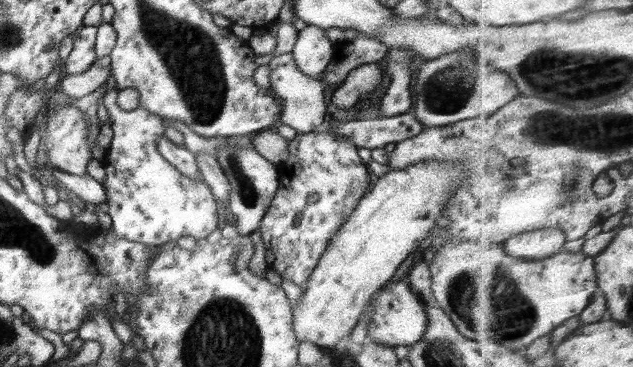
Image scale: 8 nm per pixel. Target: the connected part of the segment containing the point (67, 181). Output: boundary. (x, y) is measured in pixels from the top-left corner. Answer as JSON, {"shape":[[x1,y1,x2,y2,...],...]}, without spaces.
{"shape":[[53,168,50,173,58,179,59,185,65,194,76,196,82,204,100,204,106,201,106,191,103,183,99,183,89,174,76,176]]}

